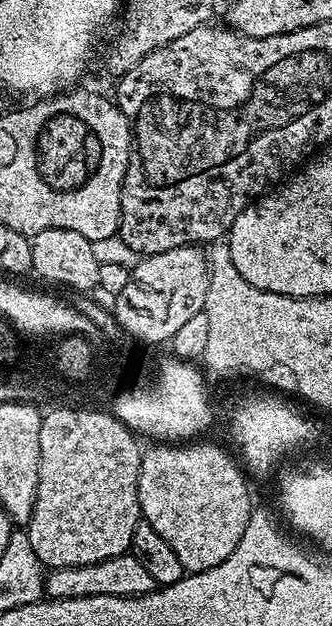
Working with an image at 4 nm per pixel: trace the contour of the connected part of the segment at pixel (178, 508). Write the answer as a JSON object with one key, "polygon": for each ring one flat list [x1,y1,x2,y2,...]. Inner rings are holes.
{"polygon":[[157,443,153,445,154,449,146,448,141,455,141,470,137,484,139,507,143,520,151,527,155,527,155,531,159,531,159,535,163,535,163,539,167,539,167,543,171,543,171,551,175,551,175,555,179,555,179,563,183,563,186,574,202,573,223,563,227,559,227,555,231,555,231,551,235,551,239,539,243,539,243,531,249,522,249,515,255,508,254,502,249,502,250,482,247,480,246,474,239,468,238,462,236,460,233,462,217,445,197,444,199,443]]}

